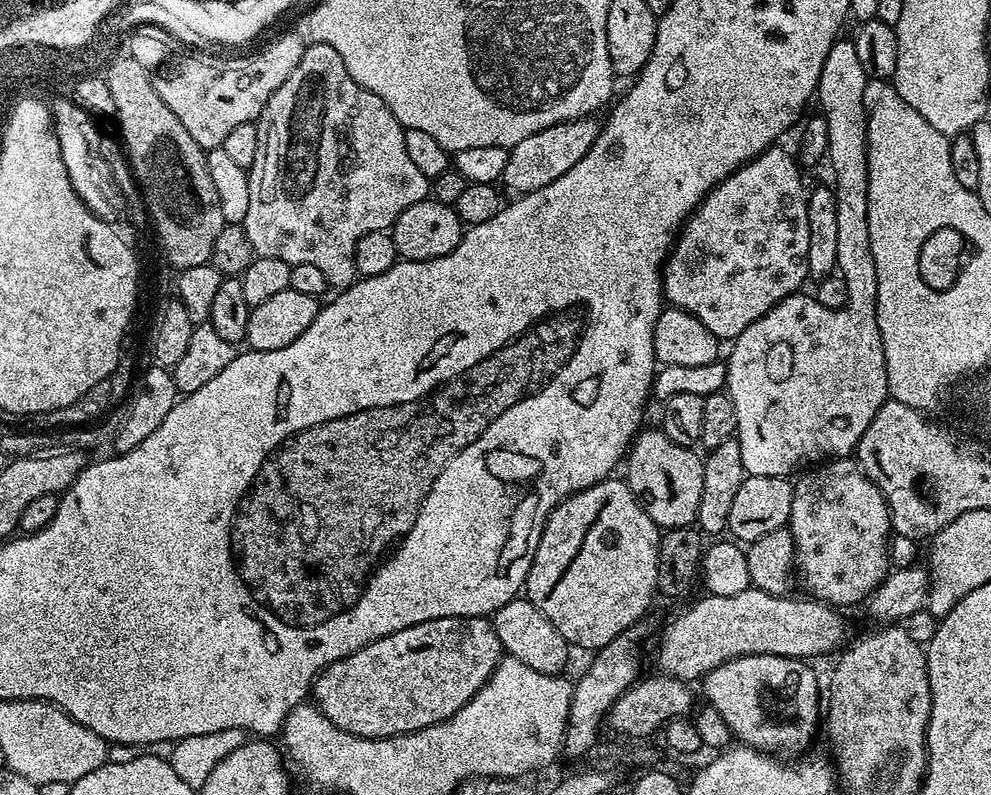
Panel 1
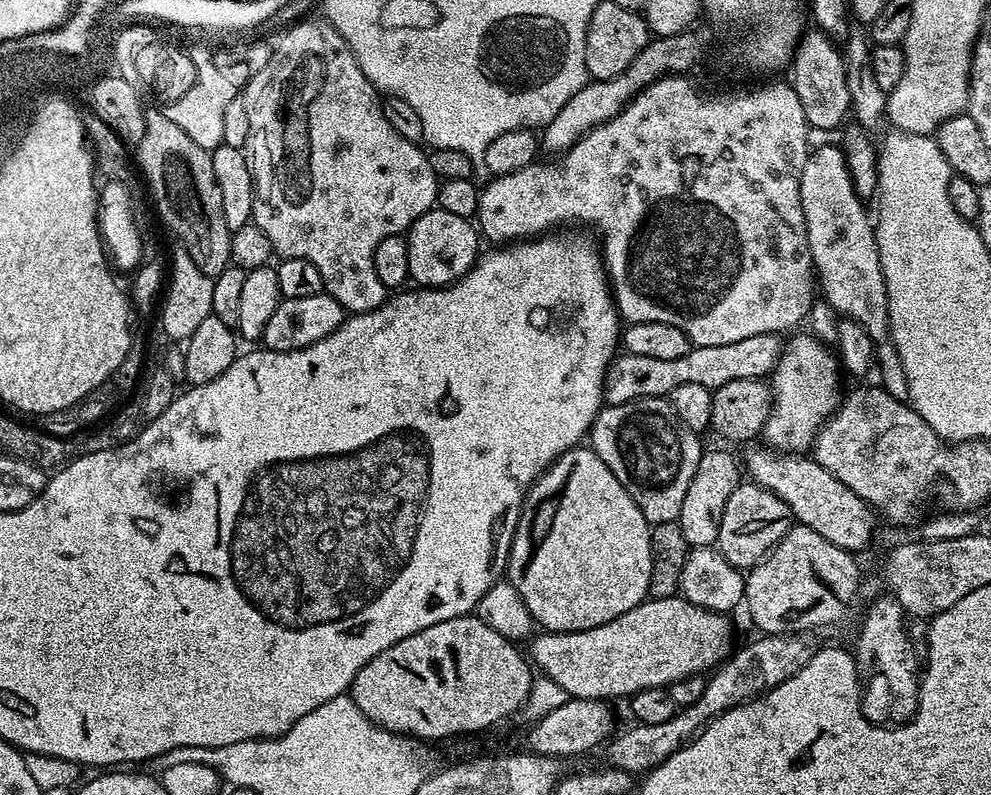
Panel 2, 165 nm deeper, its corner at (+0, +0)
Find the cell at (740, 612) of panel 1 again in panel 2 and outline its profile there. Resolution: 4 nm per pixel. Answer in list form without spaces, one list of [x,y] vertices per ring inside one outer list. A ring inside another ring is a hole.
[[[679,594],[657,600],[645,598],[638,606],[634,606],[634,610],[626,610],[626,614],[618,614],[618,618],[602,626],[594,626],[590,630],[577,632],[544,630],[539,633],[541,636],[533,635],[530,640],[530,645],[532,644],[530,660],[543,675],[558,682],[558,686],[566,690],[569,698],[605,702],[611,701],[611,696],[631,698],[638,690],[667,688],[669,684],[679,680],[715,669],[734,648],[732,624],[728,620],[731,619],[725,613],[711,612],[694,606],[694,602],[685,600]]]

